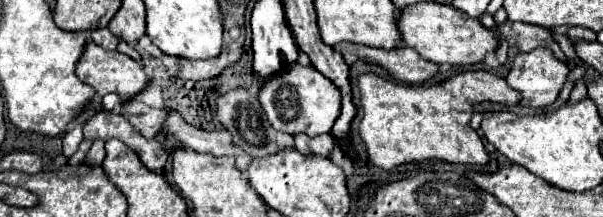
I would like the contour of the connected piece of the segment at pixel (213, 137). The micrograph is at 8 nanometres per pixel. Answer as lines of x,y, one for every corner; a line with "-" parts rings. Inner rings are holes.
171,111
169,119
167,119
167,129
163,133
165,137
177,137
185,147
199,151
199,153
211,153
211,155
231,155
237,159
237,167
241,171
245,171
249,167
249,163
253,161
243,149
237,149
233,145
233,139
229,137
227,131
203,131
197,127
187,125
179,113

